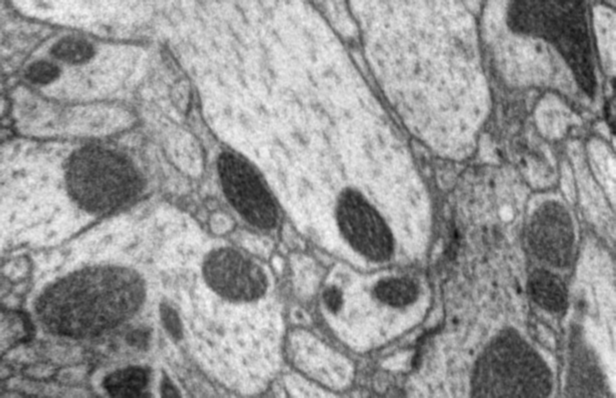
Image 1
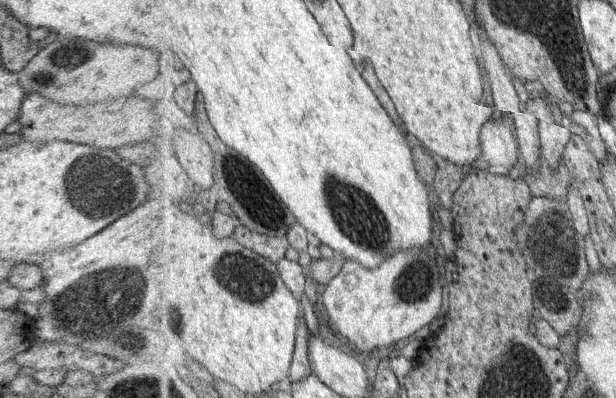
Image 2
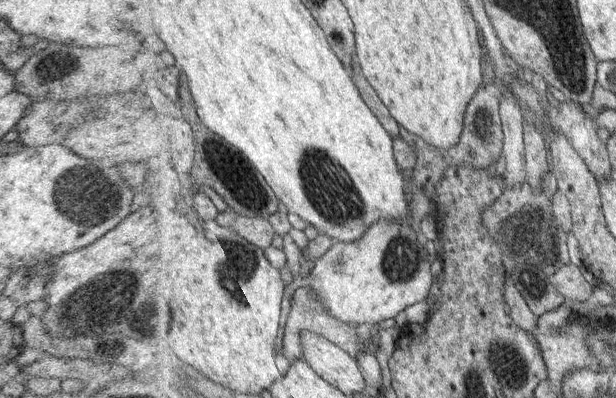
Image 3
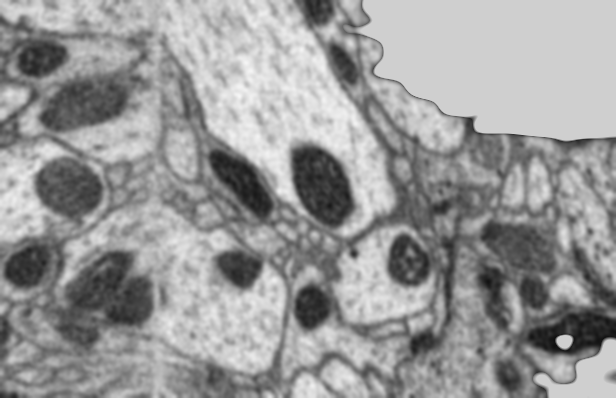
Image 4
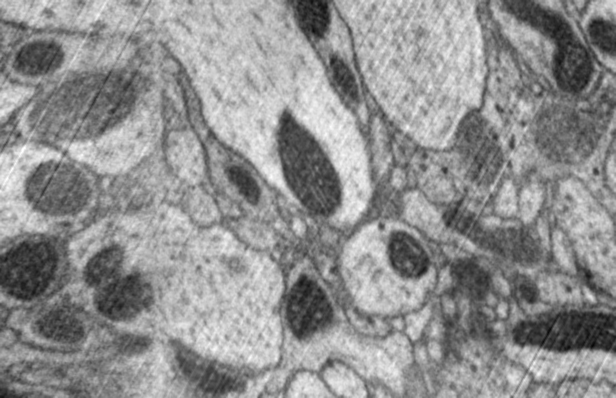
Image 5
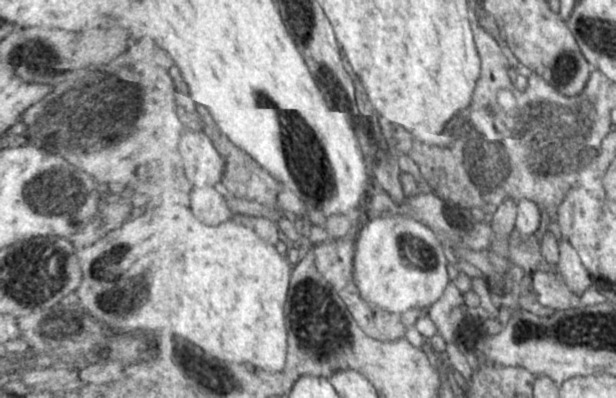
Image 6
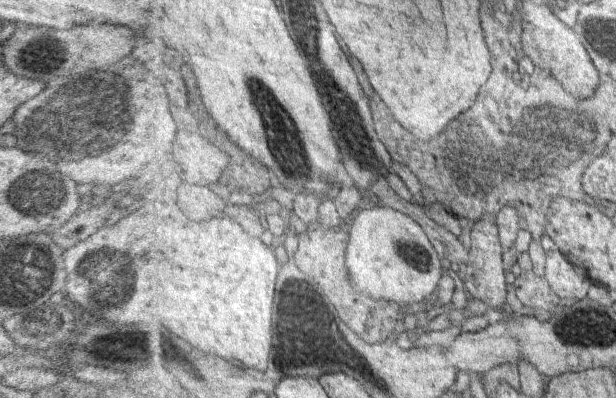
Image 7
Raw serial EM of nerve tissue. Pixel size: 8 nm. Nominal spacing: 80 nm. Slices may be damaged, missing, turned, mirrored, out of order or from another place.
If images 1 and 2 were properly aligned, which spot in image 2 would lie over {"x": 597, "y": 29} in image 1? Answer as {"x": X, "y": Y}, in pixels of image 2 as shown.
{"x": 589, "y": 25}

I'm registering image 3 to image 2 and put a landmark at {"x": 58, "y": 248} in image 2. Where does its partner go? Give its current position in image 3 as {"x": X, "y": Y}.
{"x": 56, "y": 254}

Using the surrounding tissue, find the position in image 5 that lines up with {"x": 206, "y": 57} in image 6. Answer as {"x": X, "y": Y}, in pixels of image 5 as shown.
{"x": 215, "y": 59}

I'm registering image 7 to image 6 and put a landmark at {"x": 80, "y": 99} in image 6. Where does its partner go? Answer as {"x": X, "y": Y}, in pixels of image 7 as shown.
{"x": 71, "y": 97}

